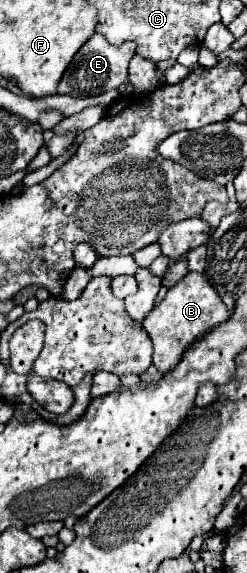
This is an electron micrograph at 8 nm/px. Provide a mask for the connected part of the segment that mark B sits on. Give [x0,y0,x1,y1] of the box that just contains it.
[143,271,231,373]

